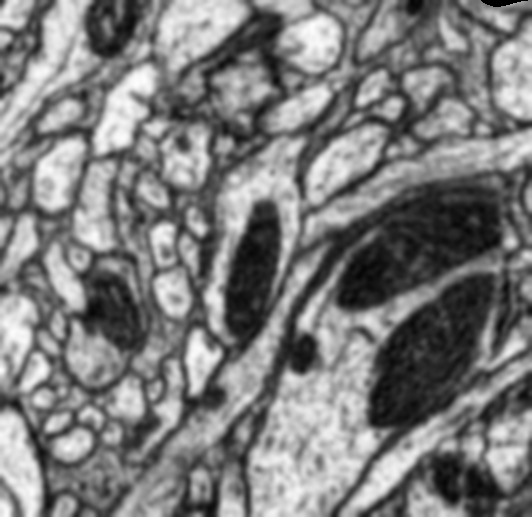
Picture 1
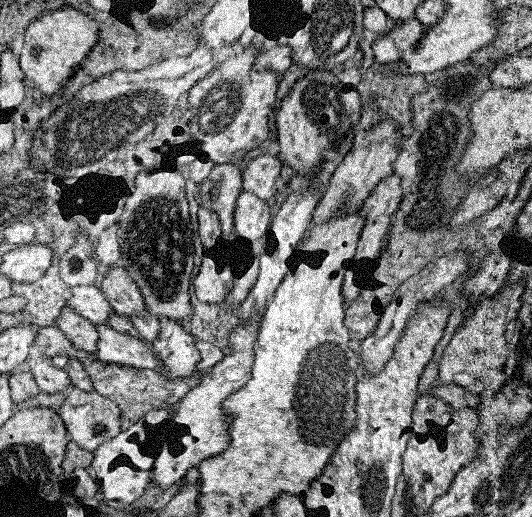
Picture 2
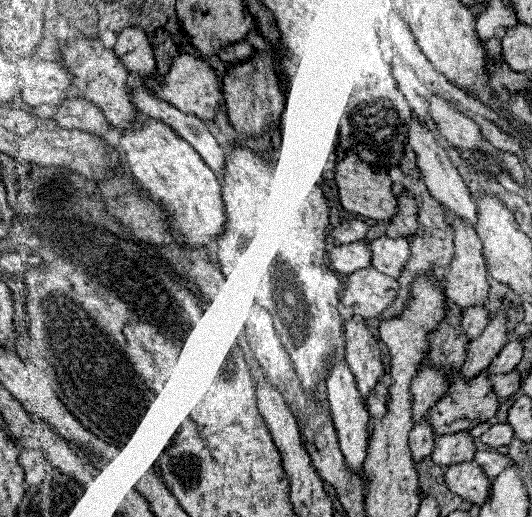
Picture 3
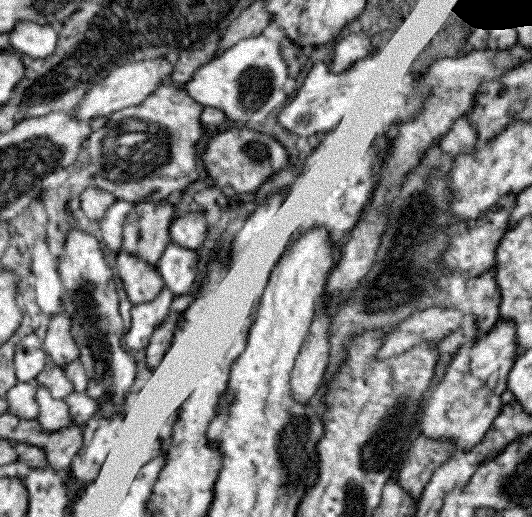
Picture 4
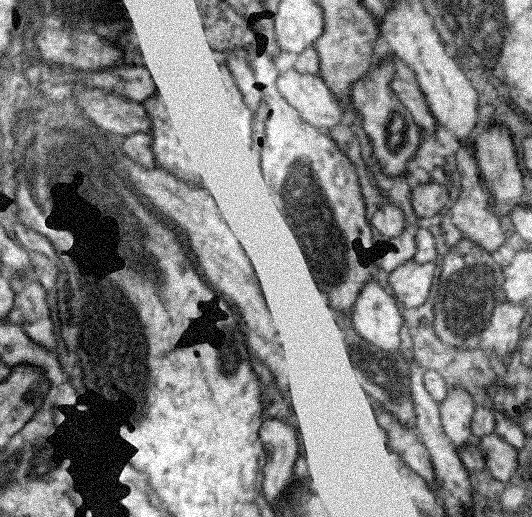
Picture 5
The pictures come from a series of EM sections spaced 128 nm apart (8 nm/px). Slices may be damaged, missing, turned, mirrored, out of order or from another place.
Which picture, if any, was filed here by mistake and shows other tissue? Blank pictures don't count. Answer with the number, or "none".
none

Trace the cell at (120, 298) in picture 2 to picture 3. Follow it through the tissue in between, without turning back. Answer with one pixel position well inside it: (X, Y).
(466, 287)

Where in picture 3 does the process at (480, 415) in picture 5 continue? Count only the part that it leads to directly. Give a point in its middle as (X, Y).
(454, 448)

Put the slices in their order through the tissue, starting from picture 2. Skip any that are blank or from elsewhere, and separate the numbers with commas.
2, 4, 3, 1, 5

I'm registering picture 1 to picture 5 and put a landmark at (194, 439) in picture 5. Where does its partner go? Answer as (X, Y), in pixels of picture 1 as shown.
(330, 416)

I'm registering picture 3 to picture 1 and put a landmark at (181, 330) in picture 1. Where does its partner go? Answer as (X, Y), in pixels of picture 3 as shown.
(364, 327)

